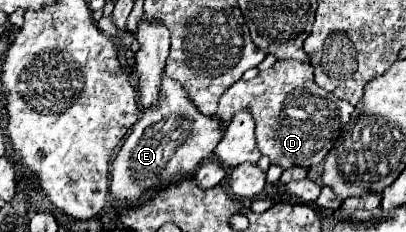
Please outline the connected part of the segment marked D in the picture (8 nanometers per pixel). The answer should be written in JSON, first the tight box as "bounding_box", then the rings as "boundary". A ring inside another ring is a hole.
{"bounding_box":[216,60,354,168],"boundary":[[[278,60],[270,70],[260,72],[256,78],[234,82],[234,86],[230,86],[222,94],[216,118],[224,126],[228,126],[230,118],[238,110],[250,110],[250,114],[256,120],[256,140],[258,140],[260,154],[268,156],[270,162],[280,166],[280,168],[292,168],[292,166],[312,168],[324,160],[324,156],[328,154],[328,150],[336,142],[338,132],[342,130],[342,126],[348,122],[350,114],[354,112],[352,104],[348,104],[348,102],[336,98],[334,94],[322,90],[320,86],[316,86],[312,80],[314,78],[312,74],[314,74],[314,66],[310,66],[310,64],[304,64],[298,60]]]}

